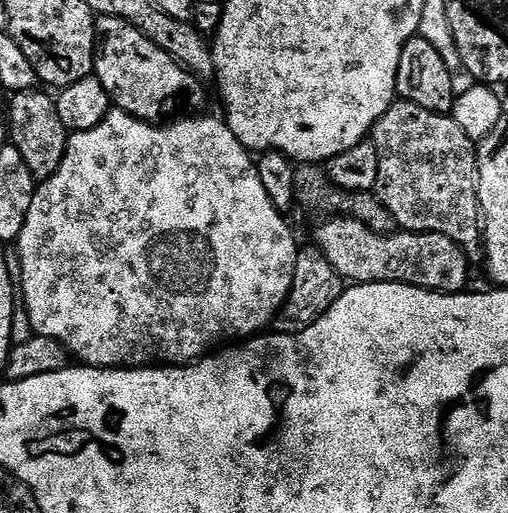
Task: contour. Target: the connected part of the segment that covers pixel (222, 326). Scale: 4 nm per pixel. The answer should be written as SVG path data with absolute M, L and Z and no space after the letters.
M113 110L109 112L108 117L98 126L94 126L85 132L72 132L71 135L69 135L68 148L65 150L65 156L62 158L57 172L37 187L36 193L34 194L34 202L30 204L30 214L26 216L26 226L22 226L22 234L18 241L18 247L20 247L20 272L18 268L18 280L19 283L20 280L24 283L24 292L22 288L22 306L23 309L25 306L28 310L28 316L32 319L32 330L35 332L35 335L54 338L58 342L62 342L65 349L67 349L75 359L76 356L80 359L77 361L79 361L81 365L94 368L126 368L129 366L152 366L155 364L160 366L190 364L199 360L201 356L207 356L213 350L219 349L221 346L227 345L237 338L251 338L263 333L265 329L269 327L267 324L270 323L276 315L278 315L278 317L281 315L282 309L288 301L288 296L291 294L291 286L294 282L295 262L298 251L296 236L292 233L291 226L284 221L287 220L285 213L277 210L274 202L270 198L270 194L266 190L266 186L262 184L260 169L257 161L254 159L253 153L245 148L244 143L232 133L230 126L223 119L215 120L212 116L200 115L204 114L193 115L196 116L193 120L180 120L177 124L168 124L172 122L159 124L139 120L139 118L132 116L128 112Z

